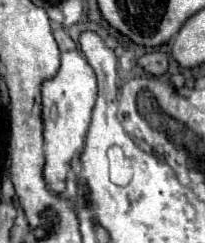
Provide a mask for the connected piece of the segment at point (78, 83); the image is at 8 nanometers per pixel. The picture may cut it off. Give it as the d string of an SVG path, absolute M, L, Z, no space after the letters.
M65 51L61 67L53 81L43 83L43 137L45 137L45 179L57 193L65 191L73 155L83 149L85 133L91 121L91 109L97 99L97 79L93 67L79 51Z

